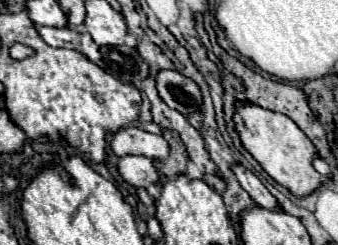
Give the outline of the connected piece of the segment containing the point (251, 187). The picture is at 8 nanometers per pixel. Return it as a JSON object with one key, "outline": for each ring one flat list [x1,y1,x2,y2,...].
{"outline":[[235,165,235,167,233,167,233,173,237,175,241,187,253,197,253,201,255,201,259,207,269,209,269,211,279,209,277,199,267,191,267,187,265,187,249,169,245,169,243,165]]}

